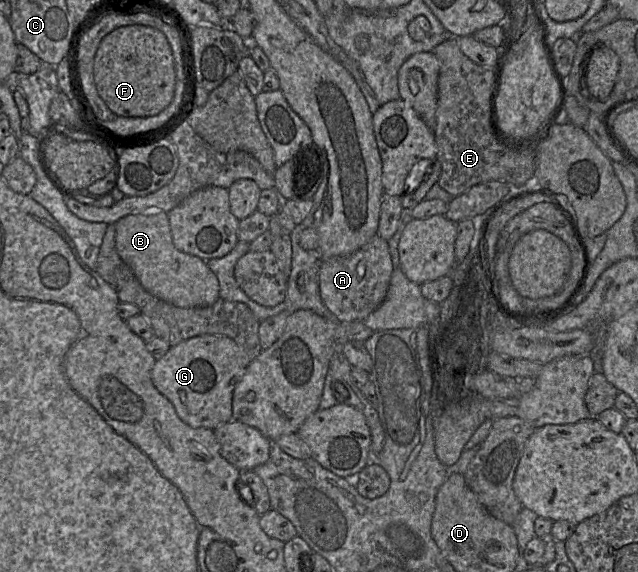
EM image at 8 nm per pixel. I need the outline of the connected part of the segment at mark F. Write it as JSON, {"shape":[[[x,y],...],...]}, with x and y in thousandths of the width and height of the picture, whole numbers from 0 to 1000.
{"shape":[[[199,44],[168,59],[157,73],[146,115],[155,168],[187,203],[246,201],[270,177],[276,122],[270,84],[251,52],[227,44]]]}

